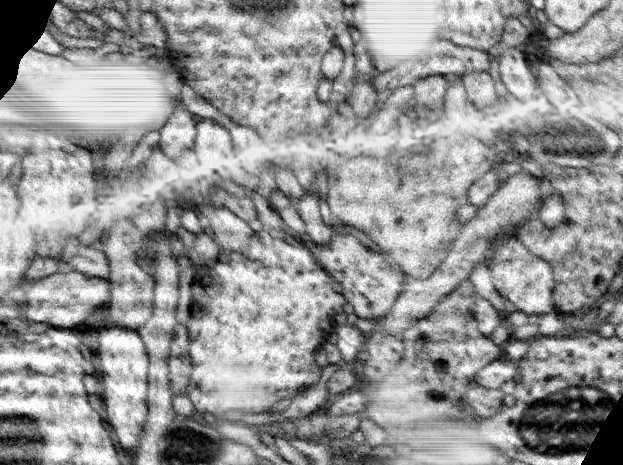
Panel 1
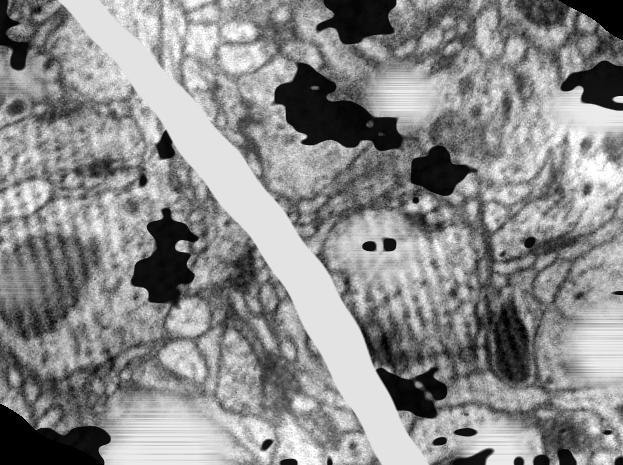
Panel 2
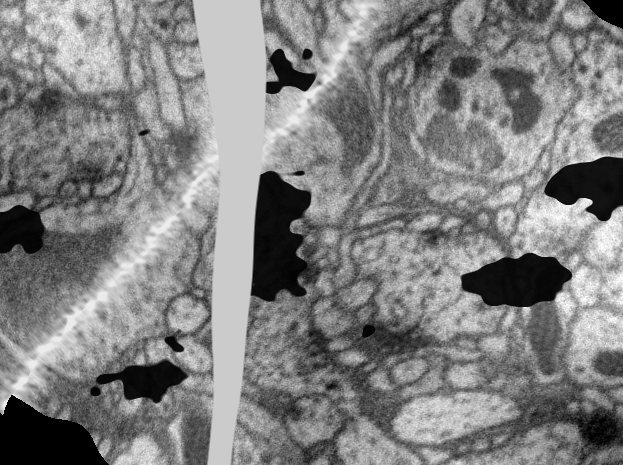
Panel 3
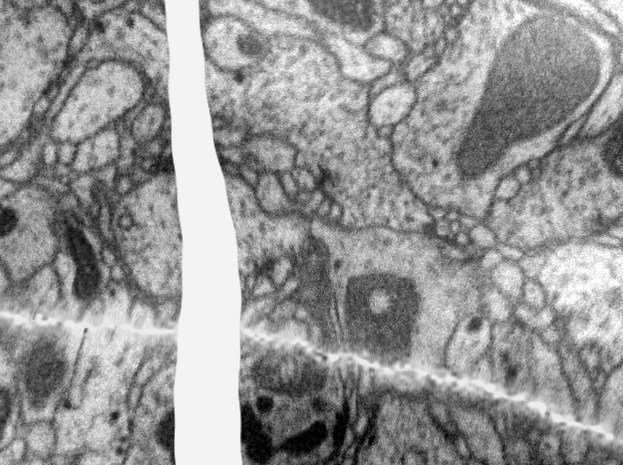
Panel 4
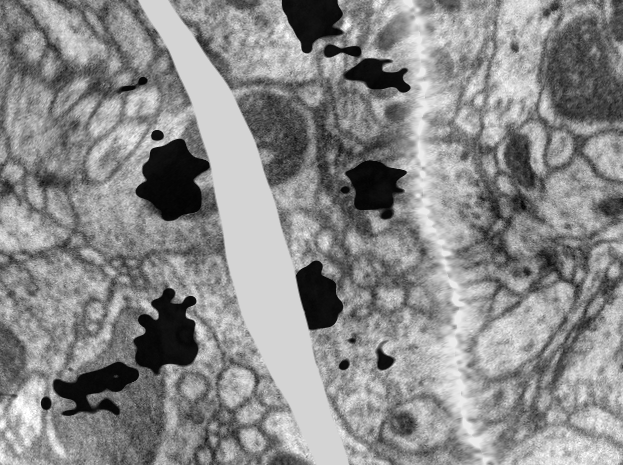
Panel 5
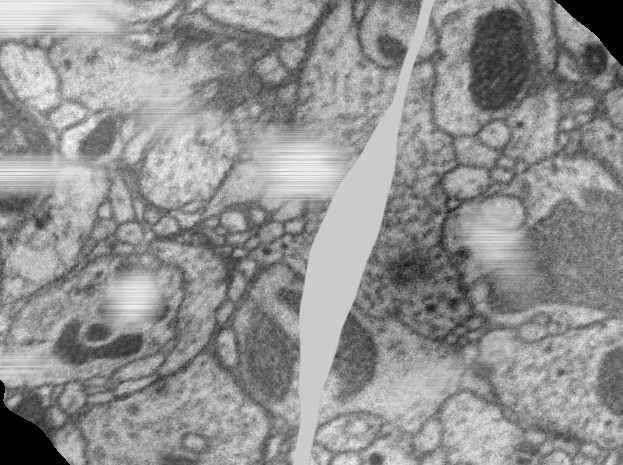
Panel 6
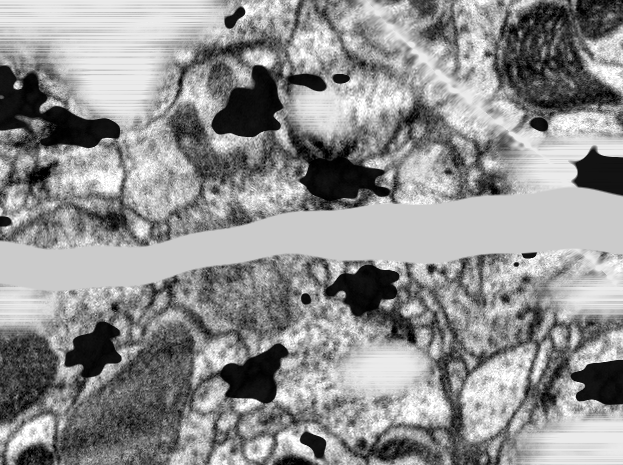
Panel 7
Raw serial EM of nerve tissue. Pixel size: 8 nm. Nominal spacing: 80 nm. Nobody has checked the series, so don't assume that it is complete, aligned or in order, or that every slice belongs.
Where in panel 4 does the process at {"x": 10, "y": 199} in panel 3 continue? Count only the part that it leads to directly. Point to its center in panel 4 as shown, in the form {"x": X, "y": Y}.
{"x": 610, "y": 103}

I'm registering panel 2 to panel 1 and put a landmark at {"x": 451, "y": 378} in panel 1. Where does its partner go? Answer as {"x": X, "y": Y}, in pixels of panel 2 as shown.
{"x": 490, "y": 102}

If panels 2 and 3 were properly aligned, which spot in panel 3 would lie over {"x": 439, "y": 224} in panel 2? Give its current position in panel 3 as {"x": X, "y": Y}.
{"x": 458, "y": 237}

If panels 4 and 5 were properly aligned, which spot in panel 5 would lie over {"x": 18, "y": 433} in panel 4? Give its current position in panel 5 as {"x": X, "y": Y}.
{"x": 600, "y": 5}

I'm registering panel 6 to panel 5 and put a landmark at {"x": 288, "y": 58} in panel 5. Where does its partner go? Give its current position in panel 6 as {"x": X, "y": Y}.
{"x": 205, "y": 398}

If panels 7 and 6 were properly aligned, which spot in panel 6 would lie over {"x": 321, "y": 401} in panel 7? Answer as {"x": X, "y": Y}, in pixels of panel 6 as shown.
{"x": 420, "y": 136}

